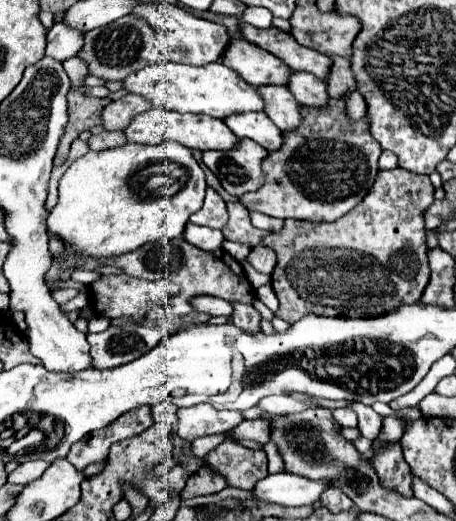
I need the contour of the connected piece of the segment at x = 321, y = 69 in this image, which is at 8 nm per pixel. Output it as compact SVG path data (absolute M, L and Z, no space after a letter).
M243 20L239 22L239 26L241 26L241 34L245 40L269 50L279 60L283 60L291 70L311 72L317 78L327 80L331 60L325 54L299 44L289 32L283 32L273 26L267 30L261 30L261 28L255 28Z

